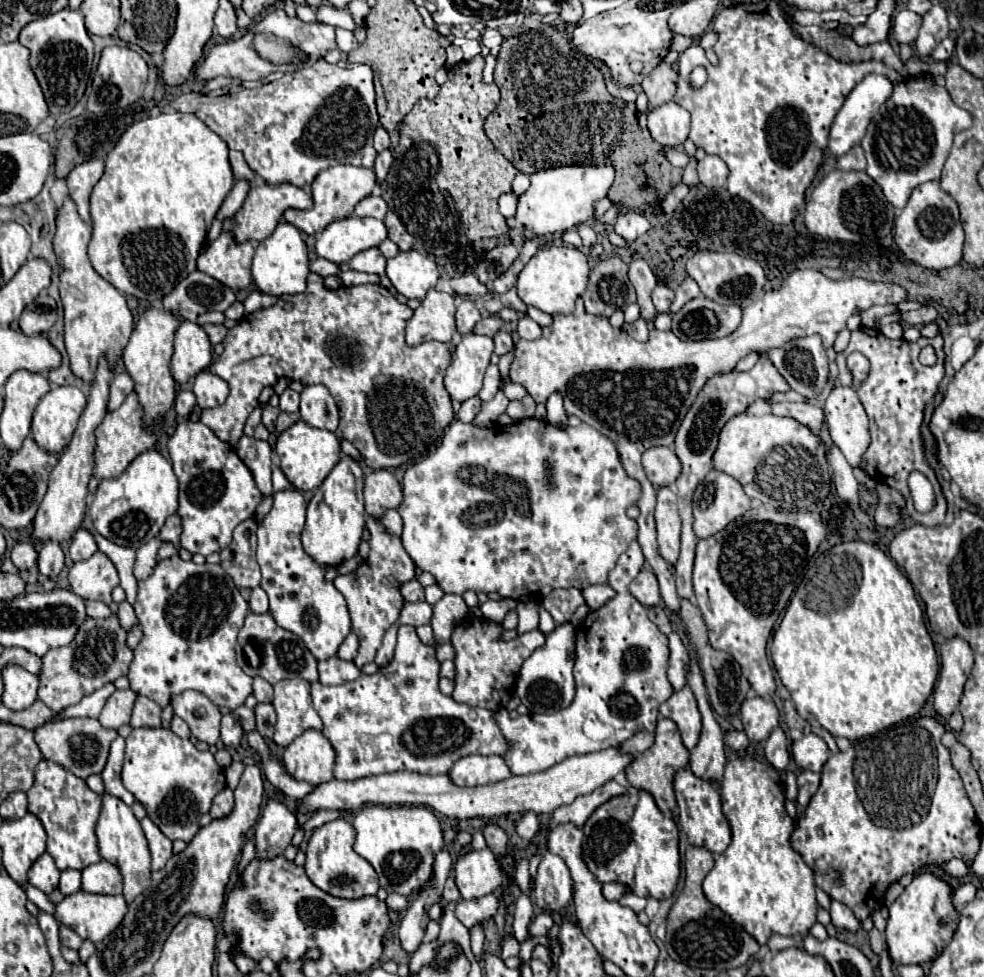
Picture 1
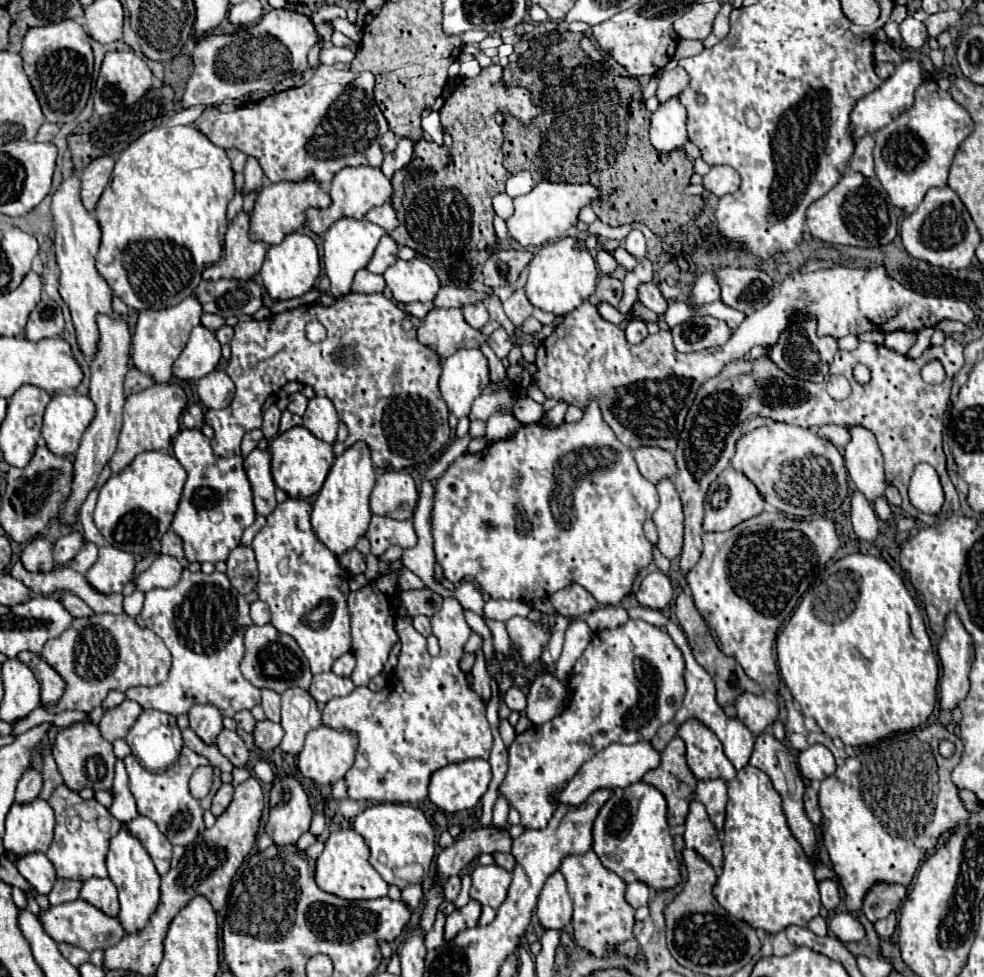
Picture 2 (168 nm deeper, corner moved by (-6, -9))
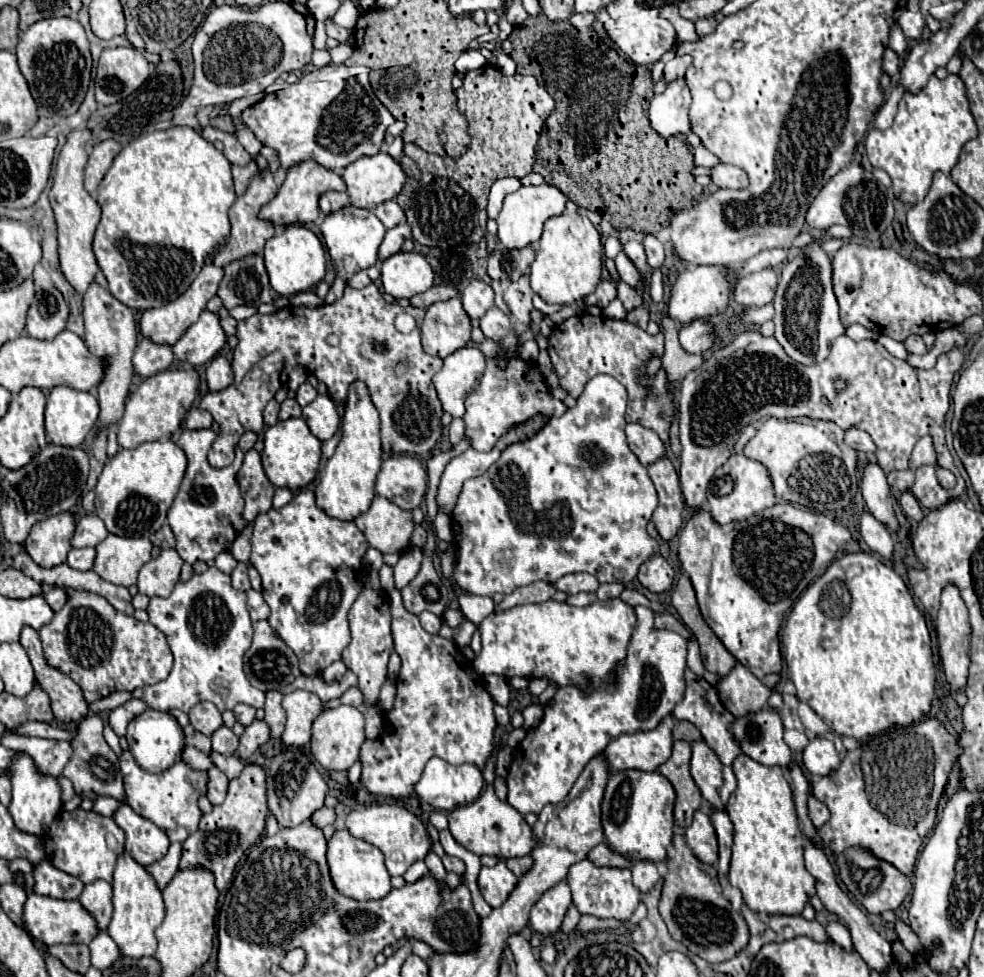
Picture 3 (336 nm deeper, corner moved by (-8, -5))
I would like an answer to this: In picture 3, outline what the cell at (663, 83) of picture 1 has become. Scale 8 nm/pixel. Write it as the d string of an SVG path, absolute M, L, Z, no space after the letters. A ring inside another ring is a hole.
M688 54L672 58L670 62L666 62L664 80L666 80L666 82L672 82L672 80L676 80L676 78L682 78L682 76L686 74L686 70L688 70L690 64L692 64L692 58L690 58Z

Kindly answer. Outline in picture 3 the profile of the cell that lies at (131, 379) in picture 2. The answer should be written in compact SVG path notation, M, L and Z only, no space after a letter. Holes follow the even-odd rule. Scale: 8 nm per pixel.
M140 338L136 354L132 358L134 372L148 378L166 370L174 360L170 344L156 344L150 338Z

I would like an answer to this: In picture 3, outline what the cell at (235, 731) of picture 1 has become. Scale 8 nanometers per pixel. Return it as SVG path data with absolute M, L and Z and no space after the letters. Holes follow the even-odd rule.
M222 726L222 728L218 728L212 734L212 750L214 752L220 752L220 754L230 756L230 754L234 754L236 748L238 748L238 736L230 728Z

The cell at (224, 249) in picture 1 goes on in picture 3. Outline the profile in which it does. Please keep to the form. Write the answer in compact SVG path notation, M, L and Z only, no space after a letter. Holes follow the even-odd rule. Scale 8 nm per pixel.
M258 170L256 176L250 180L248 188L244 194L240 194L234 202L234 206L230 208L230 224L232 224L232 232L230 232L230 238L228 242L218 250L218 254L214 256L214 264L216 266L228 266L230 262L238 260L238 258L244 258L248 254L256 254L256 252L262 252L262 246L266 244L266 240L270 240L278 230L272 222L268 220L260 220L258 218L258 212L260 208L270 202L278 192L278 184L274 182L274 176L272 172L268 170Z

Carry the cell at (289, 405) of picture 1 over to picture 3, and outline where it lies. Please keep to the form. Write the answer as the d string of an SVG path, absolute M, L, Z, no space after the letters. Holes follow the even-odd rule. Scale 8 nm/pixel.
M304 382L304 384L298 388L298 392L296 392L296 400L298 400L298 404L300 404L300 406L310 404L316 396L318 396L316 388L314 388L312 384L308 384L308 382Z

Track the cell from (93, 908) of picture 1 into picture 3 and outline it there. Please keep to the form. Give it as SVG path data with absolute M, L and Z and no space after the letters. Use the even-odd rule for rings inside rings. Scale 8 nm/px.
M28 894L22 912L22 926L32 936L32 940L42 946L72 944L72 942L90 944L90 940L98 934L94 918L80 906L78 900L54 900L38 894Z

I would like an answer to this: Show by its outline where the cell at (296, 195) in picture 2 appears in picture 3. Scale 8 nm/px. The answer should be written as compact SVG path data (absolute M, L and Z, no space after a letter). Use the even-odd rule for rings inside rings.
M306 160L306 162L300 162L296 166L292 166L286 174L286 180L284 184L280 186L276 198L272 198L262 210L260 210L260 218L264 220L270 220L274 222L276 226L288 226L288 224L308 224L308 222L314 222L320 214L320 208L318 208L318 198L328 192L328 190L346 190L346 184L342 182L342 176L316 164L314 160Z

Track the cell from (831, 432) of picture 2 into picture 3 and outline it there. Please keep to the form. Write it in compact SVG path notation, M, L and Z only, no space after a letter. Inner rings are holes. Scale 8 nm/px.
M850 428L846 430L846 444L858 452L874 452L876 450L876 444L872 442L870 434L858 430L858 428Z

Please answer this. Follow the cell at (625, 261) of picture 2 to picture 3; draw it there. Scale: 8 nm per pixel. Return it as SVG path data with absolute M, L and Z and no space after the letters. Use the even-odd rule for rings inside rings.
M620 252L620 254L616 256L616 268L618 268L620 278L622 278L626 284L630 284L632 288L640 288L640 286L642 286L638 268L630 262L630 258L626 258L624 252Z

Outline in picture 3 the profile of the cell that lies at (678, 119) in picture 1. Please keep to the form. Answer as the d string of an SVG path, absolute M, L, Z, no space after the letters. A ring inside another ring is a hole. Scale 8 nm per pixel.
M676 78L666 86L666 90L654 96L650 104L650 122L660 136L676 136L690 132L688 120L690 90L684 78Z

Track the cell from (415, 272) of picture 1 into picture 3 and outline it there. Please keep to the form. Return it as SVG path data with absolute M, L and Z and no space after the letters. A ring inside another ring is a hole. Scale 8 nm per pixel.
M398 252L382 262L384 292L394 298L410 298L426 292L434 284L434 272L422 254Z

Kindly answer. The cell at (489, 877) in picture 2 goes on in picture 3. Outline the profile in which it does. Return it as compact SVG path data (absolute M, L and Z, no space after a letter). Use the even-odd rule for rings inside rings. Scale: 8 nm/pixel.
M500 860L492 868L482 866L480 876L478 876L480 892L492 908L500 908L508 900L510 892L516 888L516 884L518 884L518 878L514 876L512 870L508 870L504 860Z

